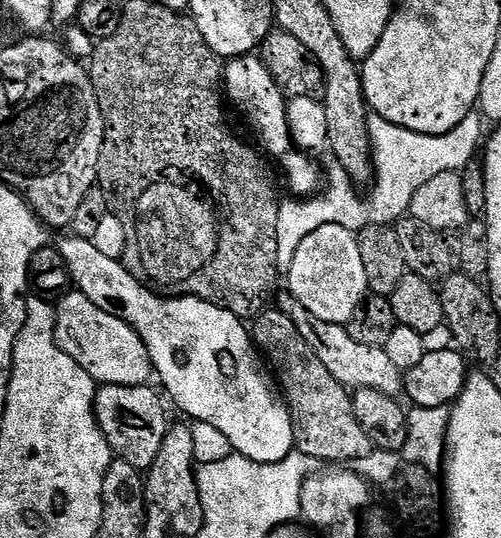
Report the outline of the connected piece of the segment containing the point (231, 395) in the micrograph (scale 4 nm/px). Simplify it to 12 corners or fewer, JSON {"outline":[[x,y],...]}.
{"outline":[[93,239],[73,286],[144,341],[165,394],[254,462],[295,450],[247,324],[145,287]]}

